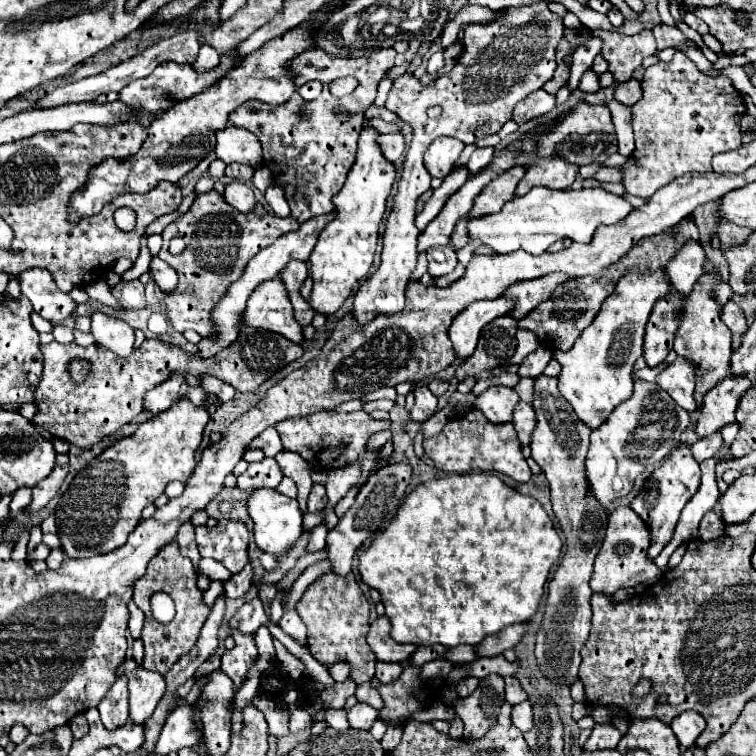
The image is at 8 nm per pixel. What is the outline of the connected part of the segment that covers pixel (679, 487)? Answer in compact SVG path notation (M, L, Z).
M679 445L671 453L671 457L665 459L665 463L649 475L649 479L645 481L641 493L633 499L631 509L645 521L645 525L649 527L649 533L651 533L649 559L655 561L655 557L671 541L673 531L675 531L675 525L677 525L679 515L681 515L681 509L689 503L689 499L699 489L699 479L701 479L699 463L689 455L689 447L687 445Z

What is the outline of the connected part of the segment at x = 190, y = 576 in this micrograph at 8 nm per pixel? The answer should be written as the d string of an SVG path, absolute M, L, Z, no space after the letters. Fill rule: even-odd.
M177 541L169 543L169 547L165 547L165 551L161 551L161 555L157 555L157 559L153 559L153 563L149 563L147 573L135 581L133 601L145 613L145 625L143 625L143 633L141 633L141 641L145 645L143 667L149 671L157 671L157 673L165 675L173 667L173 663L195 645L199 631L209 615L209 607L203 603L203 591L197 587L197 575L193 571L193 565L187 557L183 557L179 553ZM159 591L171 595L171 599L177 605L177 615L171 623L159 623L151 615L149 599L153 593L159 593Z

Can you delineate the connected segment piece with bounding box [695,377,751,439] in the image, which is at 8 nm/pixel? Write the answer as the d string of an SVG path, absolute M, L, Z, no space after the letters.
M725 377L717 387L707 391L701 415L695 423L695 433L699 435L699 439L709 437L711 433L735 421L737 403L749 387L751 381L747 377L739 377L739 379Z

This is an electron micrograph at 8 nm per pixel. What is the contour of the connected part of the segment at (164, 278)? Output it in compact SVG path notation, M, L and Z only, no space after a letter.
M155 257L151 261L151 273L153 273L155 283L159 285L159 289L163 293L173 293L175 291L175 287L177 287L177 273L165 261Z

